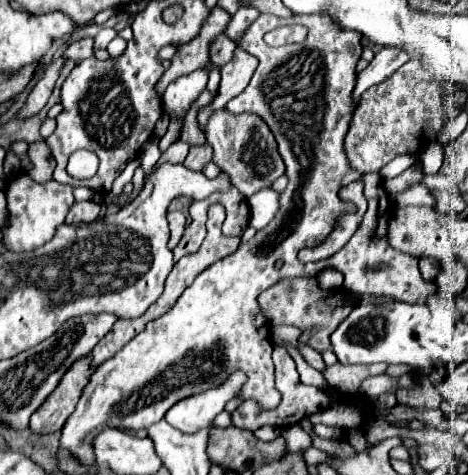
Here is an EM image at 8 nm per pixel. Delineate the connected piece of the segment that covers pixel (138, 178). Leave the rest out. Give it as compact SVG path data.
M139 166L132 178L132 183L133 183L133 190L131 192L131 197L129 197L129 201L127 201L127 204L129 204L133 199L137 197L137 195L140 193L143 184L144 184L144 171L141 166Z

